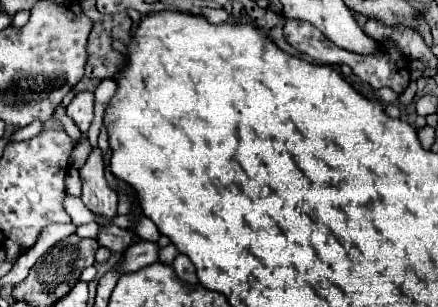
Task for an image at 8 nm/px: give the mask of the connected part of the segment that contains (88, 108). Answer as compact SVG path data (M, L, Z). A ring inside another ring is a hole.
M78 92L74 100L68 104L66 114L76 122L76 126L86 134L90 122L94 118L94 94L92 92Z

